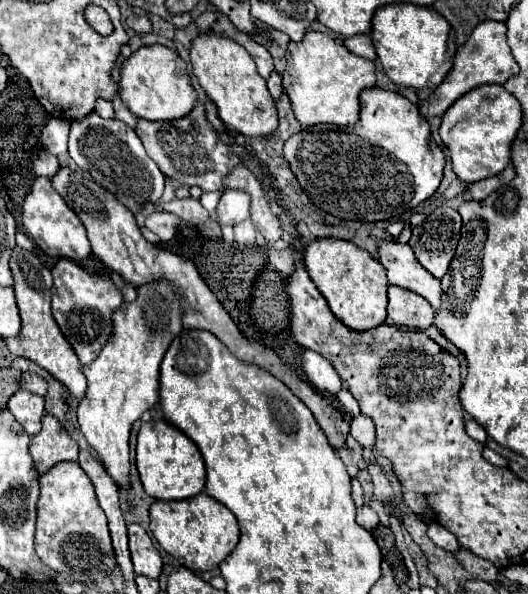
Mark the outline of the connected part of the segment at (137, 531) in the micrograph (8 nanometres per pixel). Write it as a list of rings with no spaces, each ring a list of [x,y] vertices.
[[[129,524],[127,530],[129,530],[129,550],[131,550],[135,574],[159,578],[163,560],[159,550],[153,546],[149,534],[139,524]]]

